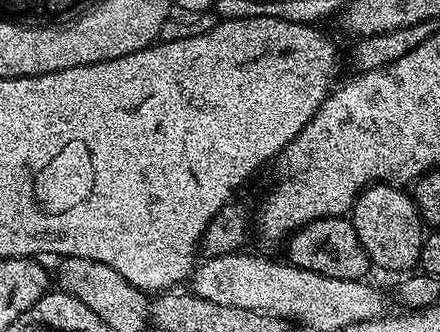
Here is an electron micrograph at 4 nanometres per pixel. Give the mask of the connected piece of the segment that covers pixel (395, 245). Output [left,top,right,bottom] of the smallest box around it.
[351,181,423,271]

